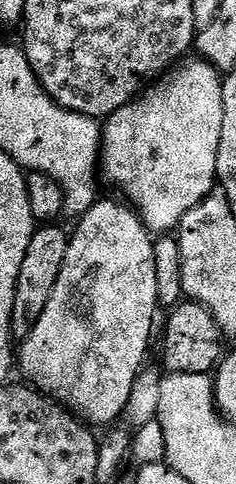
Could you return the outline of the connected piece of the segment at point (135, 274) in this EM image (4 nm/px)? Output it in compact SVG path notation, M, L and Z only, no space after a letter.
M98 200L76 223L77 231L72 231L67 248L67 260L63 260L63 272L59 272L59 280L55 280L51 300L47 300L47 308L43 308L43 316L39 316L32 332L23 339L19 346L19 370L25 373L24 381L32 389L44 394L46 398L52 398L54 402L64 406L70 414L93 428L98 428L97 426L112 427L117 422L116 418L120 419L124 415L127 404L131 400L131 388L135 388L135 380L142 370L146 369L145 357L149 354L149 341L153 338L153 321L156 320L157 313L159 313L155 292L154 235L142 224L141 219L128 205L118 202Z

